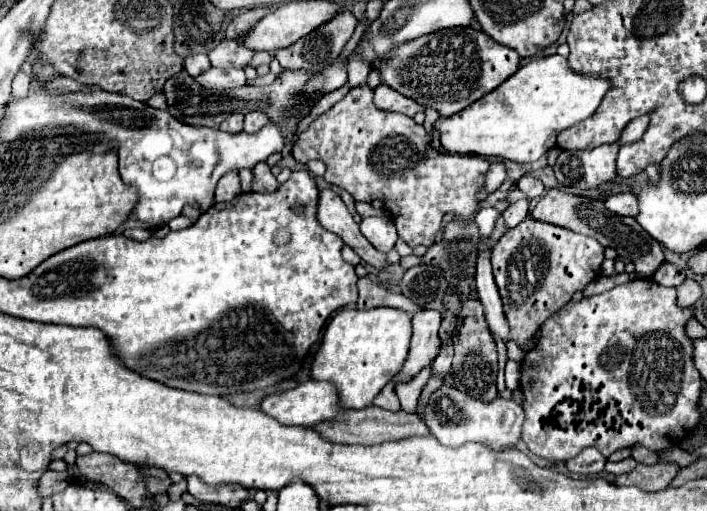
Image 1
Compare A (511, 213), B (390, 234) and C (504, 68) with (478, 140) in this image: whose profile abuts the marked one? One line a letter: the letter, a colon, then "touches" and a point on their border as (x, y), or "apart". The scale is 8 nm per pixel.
A: apart
B: apart
C: touches (482, 97)

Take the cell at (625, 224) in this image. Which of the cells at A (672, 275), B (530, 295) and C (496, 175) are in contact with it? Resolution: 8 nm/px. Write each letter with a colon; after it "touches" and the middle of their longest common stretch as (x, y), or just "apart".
A: touches (656, 269)
B: touches (569, 229)
C: apart

